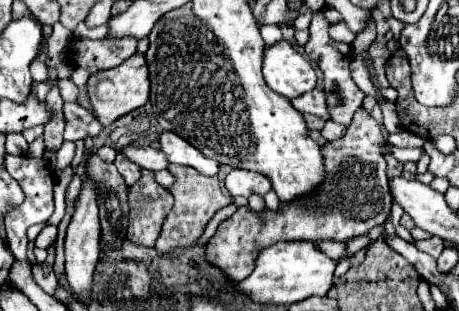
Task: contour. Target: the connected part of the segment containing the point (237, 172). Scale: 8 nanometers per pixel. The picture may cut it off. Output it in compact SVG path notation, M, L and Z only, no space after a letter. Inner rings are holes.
M232 169L226 175L226 189L230 191L230 195L244 195L244 197L250 197L252 193L264 195L270 187L272 185L266 175L252 173L246 169Z

